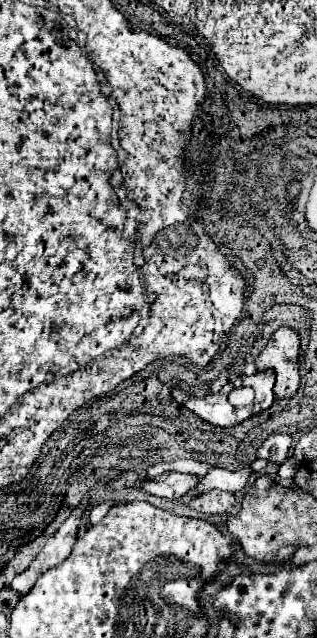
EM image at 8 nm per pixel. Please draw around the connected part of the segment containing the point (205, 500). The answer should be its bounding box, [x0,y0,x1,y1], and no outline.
[189,491,237,515]

